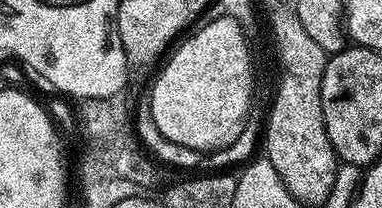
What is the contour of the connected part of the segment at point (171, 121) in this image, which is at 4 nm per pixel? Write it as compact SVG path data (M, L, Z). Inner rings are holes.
M220 19L204 28L197 28L175 46L174 54L162 66L148 91L152 121L156 121L156 129L160 129L168 141L176 141L176 145L188 145L190 151L209 153L222 151L241 137L246 127L246 114L252 111L250 91L256 74L255 68L250 68L248 44L246 33L236 20Z

